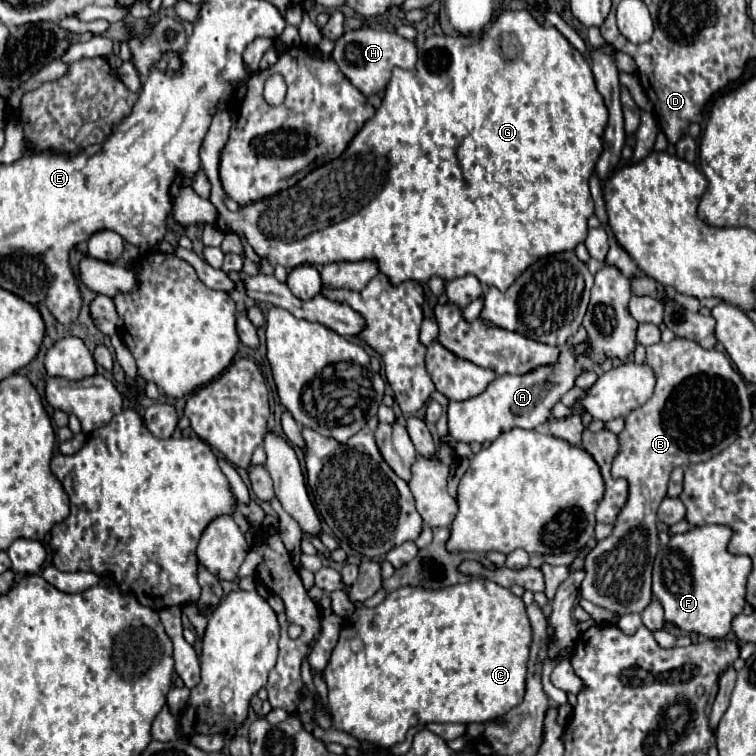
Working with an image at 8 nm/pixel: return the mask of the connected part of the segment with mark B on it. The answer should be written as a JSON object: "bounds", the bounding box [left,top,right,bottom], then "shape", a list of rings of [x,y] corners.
{"bounds":[580,337,752,615],"shape":[[[676,337],[670,343],[656,343],[646,347],[646,363],[656,373],[656,389],[650,401],[634,409],[626,417],[626,427],[620,437],[620,453],[612,463],[612,475],[624,477],[630,485],[630,495],[616,519],[616,527],[610,537],[598,541],[598,545],[586,555],[586,577],[582,581],[580,593],[590,603],[604,607],[608,611],[626,615],[642,613],[652,599],[652,563],[658,553],[658,531],[656,531],[656,511],[660,501],[666,497],[670,473],[676,467],[694,465],[714,457],[724,451],[732,441],[736,441],[738,431],[752,421],[752,403],[744,377],[732,367],[728,355],[720,349],[702,349],[694,341]]]}

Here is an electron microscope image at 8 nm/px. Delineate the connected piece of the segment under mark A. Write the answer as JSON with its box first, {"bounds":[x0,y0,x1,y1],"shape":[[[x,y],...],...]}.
{"bounds":[448,341,588,443],"shape":[[[582,341],[580,345],[566,345],[566,349],[560,351],[558,361],[552,365],[542,365],[530,373],[524,375],[500,375],[496,377],[480,395],[466,399],[466,401],[450,401],[448,405],[448,427],[456,441],[470,443],[492,443],[502,431],[522,427],[522,429],[534,429],[548,421],[550,409],[562,399],[566,391],[574,387],[576,377],[582,373],[580,359],[588,353],[588,341]]]}

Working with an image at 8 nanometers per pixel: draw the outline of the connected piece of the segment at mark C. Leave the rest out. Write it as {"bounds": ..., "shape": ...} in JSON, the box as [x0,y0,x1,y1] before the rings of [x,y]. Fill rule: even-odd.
{"bounds":[324,579,532,747],"shape":[[[472,579],[468,583],[458,583],[458,585],[450,585],[450,587],[434,589],[434,591],[428,591],[420,585],[400,587],[400,589],[392,591],[378,607],[356,609],[352,613],[352,617],[344,623],[338,645],[336,645],[332,657],[330,657],[328,667],[324,669],[324,679],[328,683],[328,703],[330,703],[330,711],[332,711],[332,723],[334,723],[336,729],[346,731],[356,739],[372,741],[372,743],[382,745],[382,747],[392,747],[398,741],[404,741],[408,729],[414,727],[414,725],[426,725],[426,723],[486,723],[490,719],[504,717],[510,709],[514,709],[524,699],[530,641],[532,641],[532,627],[530,627],[530,619],[528,619],[524,601],[520,597],[512,595],[510,589],[500,587],[494,581]],[[354,637],[360,637],[362,643],[364,643],[362,651],[358,651],[358,653],[354,653],[352,647],[350,647],[350,641]]]}

